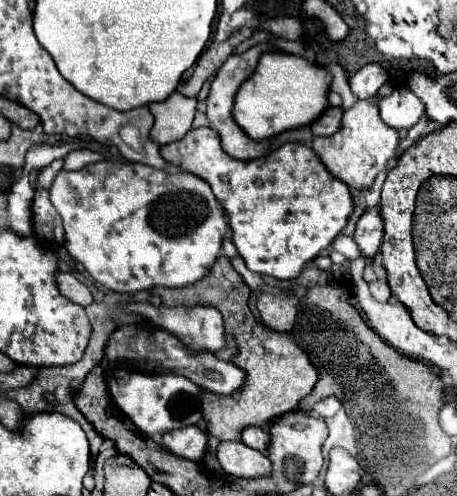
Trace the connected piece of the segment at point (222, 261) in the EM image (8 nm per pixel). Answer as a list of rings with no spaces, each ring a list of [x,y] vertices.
[[[219,257],[213,265],[211,273],[203,277],[201,281],[181,287],[181,289],[165,289],[155,287],[151,289],[153,295],[161,297],[161,303],[165,307],[193,307],[193,305],[209,305],[215,307],[223,315],[225,333],[231,333],[237,343],[237,355],[233,357],[233,365],[245,371],[245,383],[241,391],[233,395],[217,395],[211,391],[203,391],[201,407],[203,417],[207,421],[207,429],[211,435],[219,437],[221,441],[237,441],[241,439],[241,431],[251,425],[267,425],[275,417],[285,415],[293,409],[297,409],[297,403],[307,397],[315,383],[317,383],[317,371],[309,363],[307,353],[303,353],[293,337],[289,333],[275,333],[267,325],[261,325],[247,307],[249,299],[249,287],[241,279],[241,275],[231,267],[231,261],[227,257]]]

